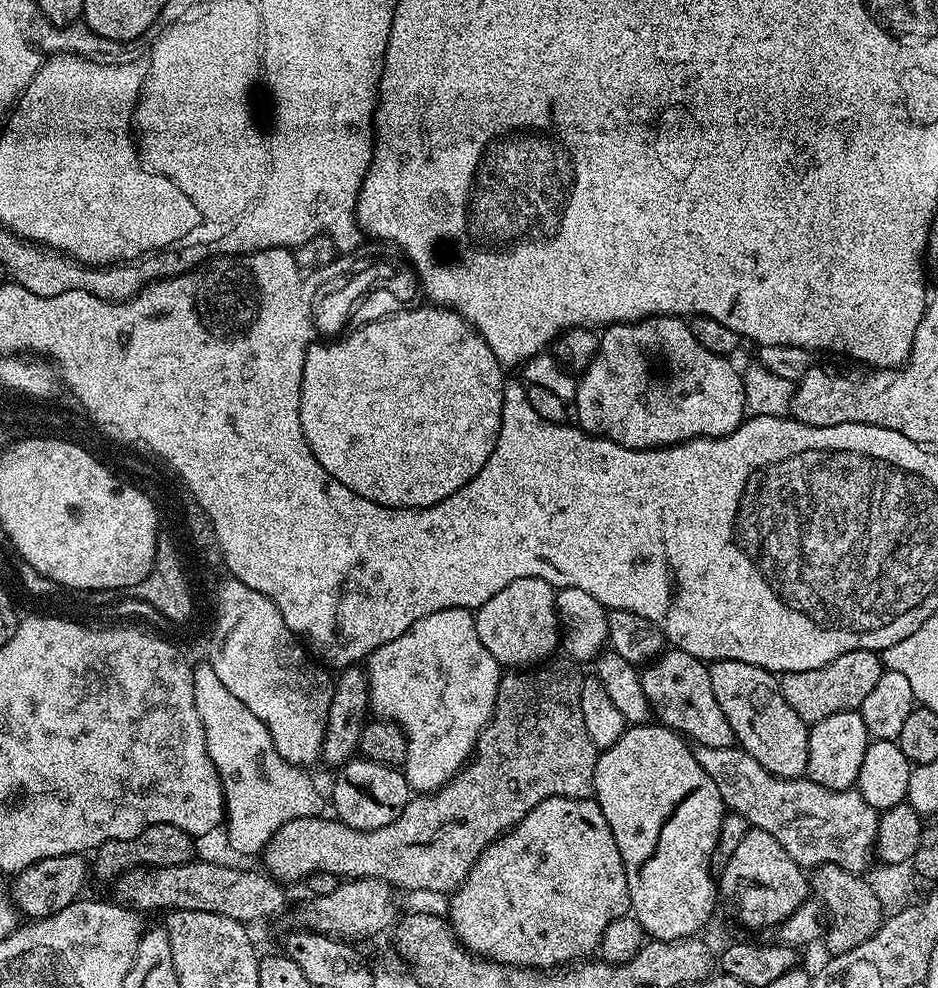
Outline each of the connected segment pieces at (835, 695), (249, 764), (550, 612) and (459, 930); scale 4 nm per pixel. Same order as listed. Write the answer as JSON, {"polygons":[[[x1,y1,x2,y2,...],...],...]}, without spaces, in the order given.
{"polygons":[[[850,650,850,654,834,658,834,662,818,670,783,673,779,677,782,698,790,702,790,710,794,710,794,714,798,714,804,724,811,726,830,714,859,709,860,704,866,702,866,694,878,686,878,678,882,678,885,670,883,659,877,653]],[[211,663,196,664,194,678,194,706,202,718,206,734,206,750,214,762,224,787,224,815,228,828,228,844,240,856,259,857,270,838,294,818,321,815,326,800,320,797,316,784,299,764,286,762,274,746,270,730,214,674]],[[518,578,475,611,479,640,501,665,522,668,541,663,559,645,556,590,538,578]],[[555,796,538,802,538,806,534,806,534,810,530,810,530,814,526,814,518,821,510,832,499,836,482,853,478,862,474,862,470,874,462,881,460,887,451,893,450,900,452,900,452,905,449,906,448,912,446,911,446,919,452,927,453,934,460,939,467,951,482,956,486,960,519,968,559,968,562,964,571,964,591,957,599,949,602,930,606,930,606,926,610,926,610,922,614,922,614,918,629,915,632,907,622,854,618,850,618,842,614,842,610,822,606,822,606,814,602,814,595,799,579,800,565,796]]]}

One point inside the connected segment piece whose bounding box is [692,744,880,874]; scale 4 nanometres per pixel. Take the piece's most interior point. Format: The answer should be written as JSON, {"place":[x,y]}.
{"place":[815,825]}

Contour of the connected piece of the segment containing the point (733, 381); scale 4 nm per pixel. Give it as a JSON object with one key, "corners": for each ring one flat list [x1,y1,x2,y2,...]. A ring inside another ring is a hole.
{"corners":[[651,316,645,320,633,320,630,324,609,324,599,333,600,345,588,369,579,377,574,401,574,420,591,436,604,436,627,448,666,448,669,444,681,444,687,440,700,440,704,436,728,436,746,419,744,410,744,378,727,356,711,353,699,345,691,334,689,325,678,316]]}

